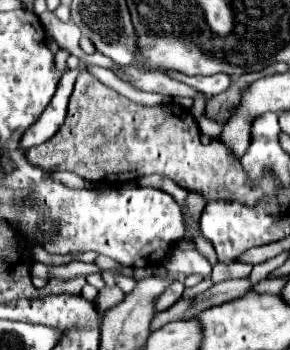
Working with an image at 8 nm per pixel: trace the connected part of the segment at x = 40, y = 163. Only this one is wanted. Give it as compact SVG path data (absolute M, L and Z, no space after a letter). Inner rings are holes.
M80 71L78 75L64 125L46 143L32 147L26 157L40 169L72 171L86 181L102 181L108 177L104 171L112 175L116 173L114 179L106 179L106 183L124 183L158 173L170 177L188 191L202 193L206 201L236 199L252 205L274 191L270 175L264 175L254 187L250 187L240 161L222 143L212 141L202 145L200 129L190 109L174 103L164 103L162 107L134 103L100 83L88 71ZM68 137L76 137L74 141L78 143L72 143Z

